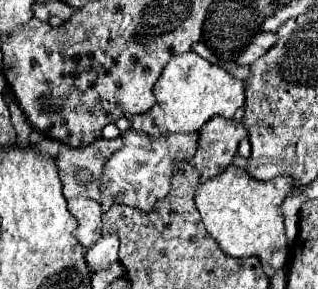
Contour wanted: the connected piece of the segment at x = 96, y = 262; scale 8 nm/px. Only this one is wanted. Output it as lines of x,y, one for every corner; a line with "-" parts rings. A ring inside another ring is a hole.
113,233
103,235
97,243
93,243
93,247
87,249
87,265
89,265
89,271
105,269
107,265
115,263
117,261
117,249
119,249
117,235
113,235

